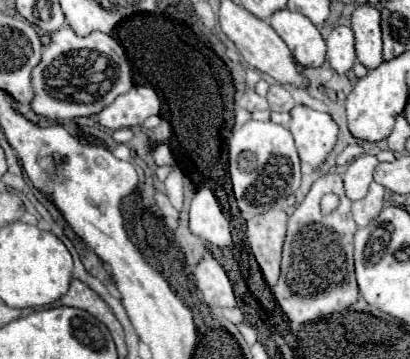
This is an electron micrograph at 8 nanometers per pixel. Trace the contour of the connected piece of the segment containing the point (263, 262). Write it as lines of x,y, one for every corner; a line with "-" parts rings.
269,209
269,213
257,213
245,221
249,247
261,267
267,285
273,289
279,279
287,213
283,209

